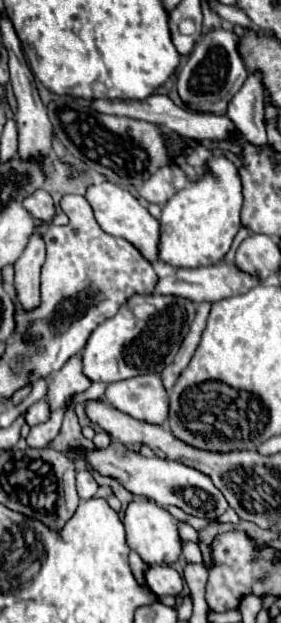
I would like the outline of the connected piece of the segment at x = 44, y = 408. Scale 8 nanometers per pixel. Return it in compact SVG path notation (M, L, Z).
M46 398L38 400L36 404L32 404L32 406L28 408L28 414L26 414L26 422L28 422L28 426L42 424L42 422L46 422L48 418L50 418L50 404L48 404Z

